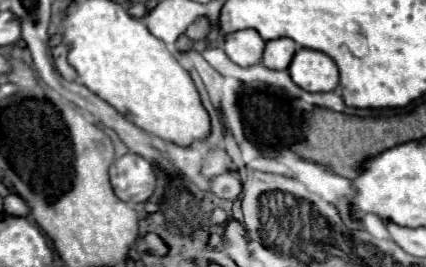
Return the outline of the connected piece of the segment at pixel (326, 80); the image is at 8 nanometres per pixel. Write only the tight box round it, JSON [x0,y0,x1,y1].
[289,48,339,92]

